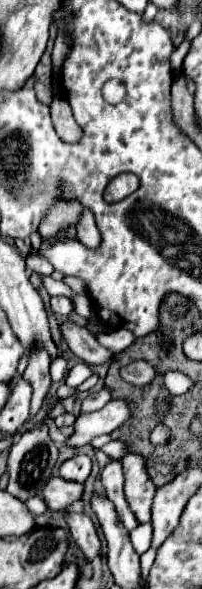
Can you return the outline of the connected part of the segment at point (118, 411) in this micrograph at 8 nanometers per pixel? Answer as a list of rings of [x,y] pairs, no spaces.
[[[112,399],[102,409],[92,413],[82,413],[76,419],[74,423],[76,431],[68,439],[68,445],[82,447],[90,443],[94,437],[110,435],[114,429],[122,427],[128,419],[130,419],[130,405],[122,399]]]

